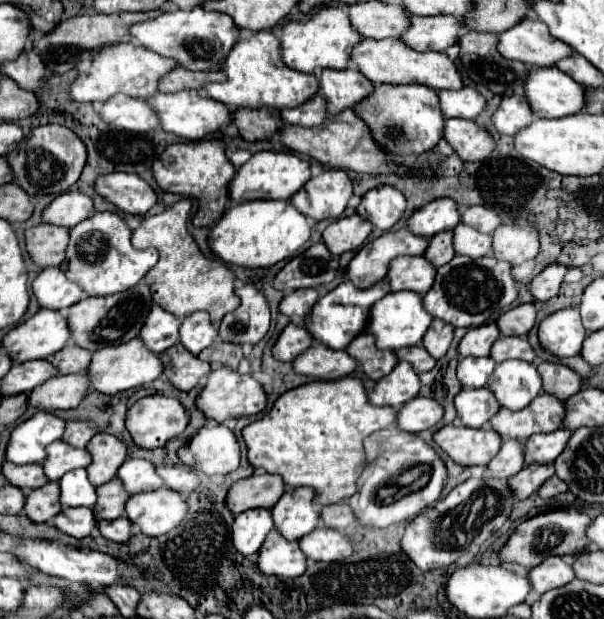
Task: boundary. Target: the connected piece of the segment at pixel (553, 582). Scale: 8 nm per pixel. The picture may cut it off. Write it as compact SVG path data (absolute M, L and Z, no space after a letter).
M551 556L543 560L539 566L535 566L529 574L533 590L543 594L553 588L561 588L569 582L573 582L577 576L573 572L573 556Z

